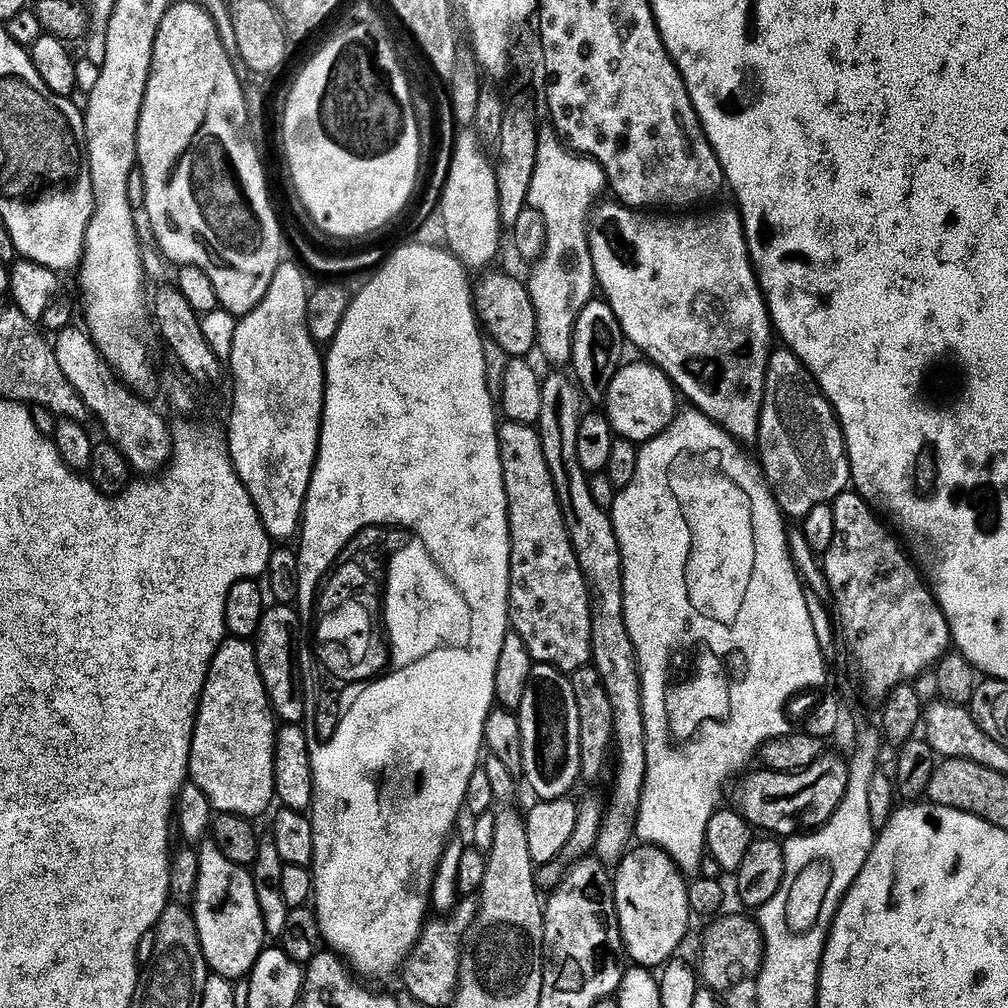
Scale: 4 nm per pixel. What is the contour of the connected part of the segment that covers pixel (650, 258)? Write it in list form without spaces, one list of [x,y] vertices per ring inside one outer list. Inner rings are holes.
[[[601,203],[591,213],[588,232],[644,232],[642,242],[636,242],[638,252],[614,252],[624,266],[612,266],[610,250],[604,250],[604,246],[596,242],[596,236],[588,241],[603,299],[611,304],[620,320],[624,340],[631,347],[633,344],[641,348],[649,361],[667,366],[672,383],[692,399],[693,409],[707,414],[741,445],[755,445],[763,412],[770,355],[768,343],[772,336],[774,340],[774,325],[768,315],[768,301],[760,288],[752,253],[748,251],[743,223],[736,221],[735,224],[728,216],[716,216],[713,220],[655,220],[652,214],[615,203]]]

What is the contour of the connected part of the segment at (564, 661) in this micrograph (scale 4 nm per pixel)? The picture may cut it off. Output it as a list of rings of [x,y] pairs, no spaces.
[[[508,422],[505,425],[500,428],[500,445],[501,455],[504,457],[504,484],[508,490],[508,524],[512,527],[512,584],[508,588],[508,618],[511,627],[525,640],[526,648],[535,663],[549,664],[551,668],[556,668],[562,673],[573,674],[572,672],[578,671],[579,668],[589,667],[592,664],[592,594],[588,591],[588,580],[584,576],[580,560],[574,560],[576,550],[570,550],[570,546],[566,546],[572,542],[566,542],[569,528],[562,526],[562,517],[566,515],[565,510],[558,510],[558,505],[562,503],[562,494],[554,494],[555,488],[558,487],[558,482],[550,482],[550,474],[554,470],[546,470],[548,460],[542,460],[540,451],[546,446],[538,446],[541,433],[531,424]]]

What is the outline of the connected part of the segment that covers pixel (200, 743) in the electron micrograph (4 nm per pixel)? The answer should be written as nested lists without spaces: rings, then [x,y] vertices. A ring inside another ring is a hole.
[[[244,638],[225,639],[212,659],[208,670],[208,681],[203,694],[200,695],[200,713],[196,715],[196,729],[192,735],[192,753],[188,759],[190,780],[202,788],[217,813],[241,818],[253,818],[252,816],[260,818],[265,815],[262,804],[242,804],[242,802],[266,802],[266,800],[272,800],[270,794],[277,794],[276,782],[230,782],[230,780],[224,780],[224,766],[228,766],[228,748],[230,748],[228,746],[228,712],[252,712],[252,714],[248,714],[248,740],[252,734],[252,740],[256,744],[264,744],[262,750],[268,750],[270,740],[277,740],[278,726],[270,726],[269,714],[266,714],[268,692],[262,692],[263,684],[264,678],[260,673],[260,662],[256,657],[256,644]]]

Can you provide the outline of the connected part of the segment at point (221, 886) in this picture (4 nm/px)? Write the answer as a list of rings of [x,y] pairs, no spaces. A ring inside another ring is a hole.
[[[206,839],[198,849],[200,876],[194,887],[194,913],[205,959],[217,977],[228,982],[243,981],[266,947],[263,912],[253,873],[247,867],[235,864],[215,839]]]

